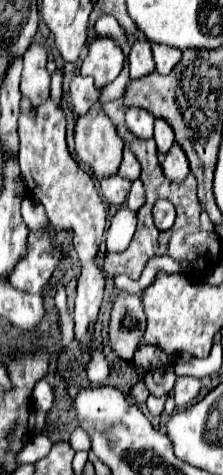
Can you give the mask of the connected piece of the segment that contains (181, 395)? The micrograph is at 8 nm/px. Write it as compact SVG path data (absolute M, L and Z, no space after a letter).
M178 376L176 378L176 384L174 384L174 390L172 390L172 396L176 400L176 406L188 406L194 396L198 394L200 390L200 380L198 378L190 378L190 376Z

